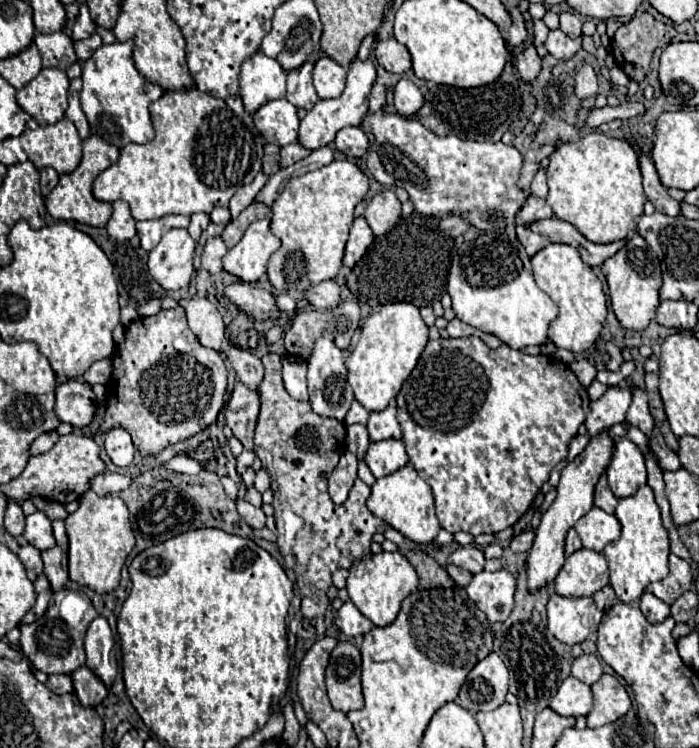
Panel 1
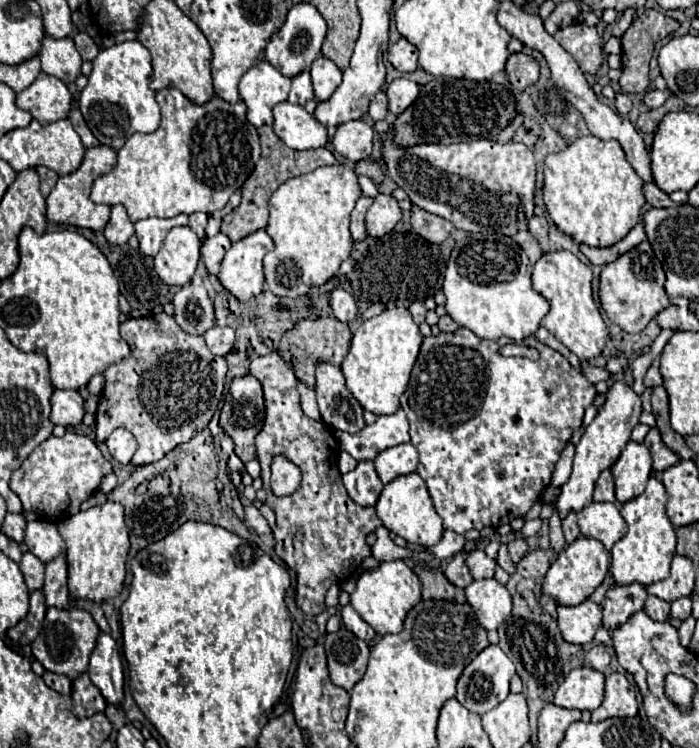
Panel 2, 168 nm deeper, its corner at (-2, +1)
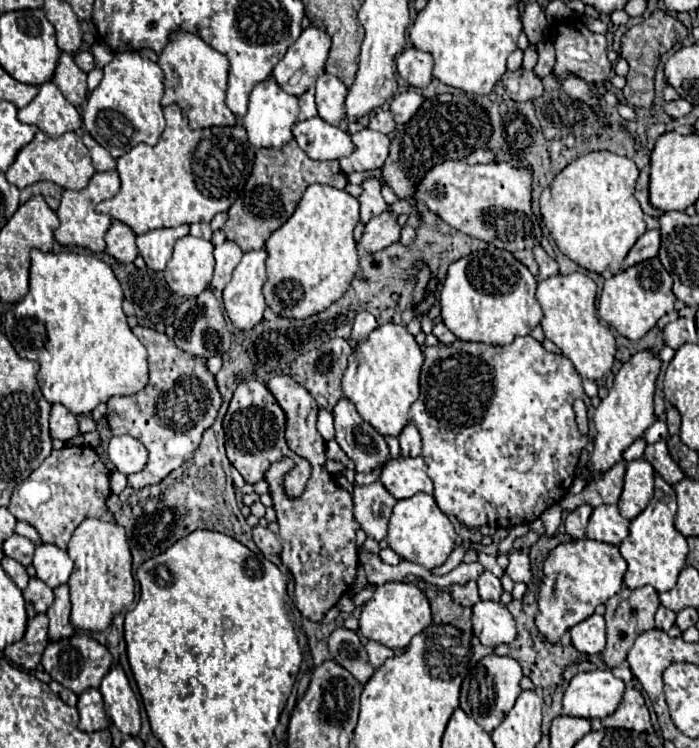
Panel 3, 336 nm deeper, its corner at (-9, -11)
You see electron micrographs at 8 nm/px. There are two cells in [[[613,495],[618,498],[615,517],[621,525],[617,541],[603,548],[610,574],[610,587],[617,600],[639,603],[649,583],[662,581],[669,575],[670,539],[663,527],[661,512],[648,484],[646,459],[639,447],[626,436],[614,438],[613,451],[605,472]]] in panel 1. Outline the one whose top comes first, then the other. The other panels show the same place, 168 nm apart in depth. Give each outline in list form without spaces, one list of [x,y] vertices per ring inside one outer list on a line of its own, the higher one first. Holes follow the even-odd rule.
[[[628,437],[614,438],[613,451],[605,474],[615,497],[634,495],[642,485],[648,484],[644,453]]]
[[[649,484],[642,485],[634,495],[618,498],[614,514],[621,525],[621,535],[617,541],[608,543],[602,552],[609,568],[610,587],[618,601],[639,603],[649,583],[662,581],[669,575],[670,539]]]

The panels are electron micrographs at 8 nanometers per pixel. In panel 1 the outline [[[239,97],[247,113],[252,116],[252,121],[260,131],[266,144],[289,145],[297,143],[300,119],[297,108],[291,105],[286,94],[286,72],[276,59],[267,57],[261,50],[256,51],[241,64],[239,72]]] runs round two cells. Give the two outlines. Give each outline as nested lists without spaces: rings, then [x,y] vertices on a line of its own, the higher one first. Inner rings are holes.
[[[256,51],[241,64],[239,97],[251,116],[261,105],[274,99],[285,98],[286,72],[276,59]]]
[[[287,98],[274,99],[261,105],[252,115],[252,121],[266,144],[289,145],[297,143],[300,119],[297,108]]]

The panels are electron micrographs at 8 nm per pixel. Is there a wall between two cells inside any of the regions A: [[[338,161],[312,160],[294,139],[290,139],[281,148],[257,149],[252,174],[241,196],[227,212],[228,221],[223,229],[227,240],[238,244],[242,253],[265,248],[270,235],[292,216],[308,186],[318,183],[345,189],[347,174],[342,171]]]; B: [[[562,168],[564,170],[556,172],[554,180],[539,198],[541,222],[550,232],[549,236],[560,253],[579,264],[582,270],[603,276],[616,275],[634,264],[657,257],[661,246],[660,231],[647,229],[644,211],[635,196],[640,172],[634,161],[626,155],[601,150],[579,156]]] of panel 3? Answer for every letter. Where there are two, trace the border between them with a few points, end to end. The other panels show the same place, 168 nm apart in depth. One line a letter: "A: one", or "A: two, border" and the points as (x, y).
A: one
B: two, border (647, 229), (625, 255), (619, 268), (620, 270)

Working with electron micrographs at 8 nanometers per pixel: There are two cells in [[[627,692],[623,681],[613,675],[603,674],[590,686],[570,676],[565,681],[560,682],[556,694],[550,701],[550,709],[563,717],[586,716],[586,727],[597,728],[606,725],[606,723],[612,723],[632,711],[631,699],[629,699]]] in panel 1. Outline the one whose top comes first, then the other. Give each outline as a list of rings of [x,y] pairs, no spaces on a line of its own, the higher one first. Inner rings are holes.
[[[603,674],[590,686],[593,708],[586,715],[586,727],[597,728],[612,723],[632,711],[628,691],[619,677]]]
[[[567,677],[560,682],[550,709],[563,717],[586,716],[593,708],[593,694],[591,686],[585,685],[575,677]]]

